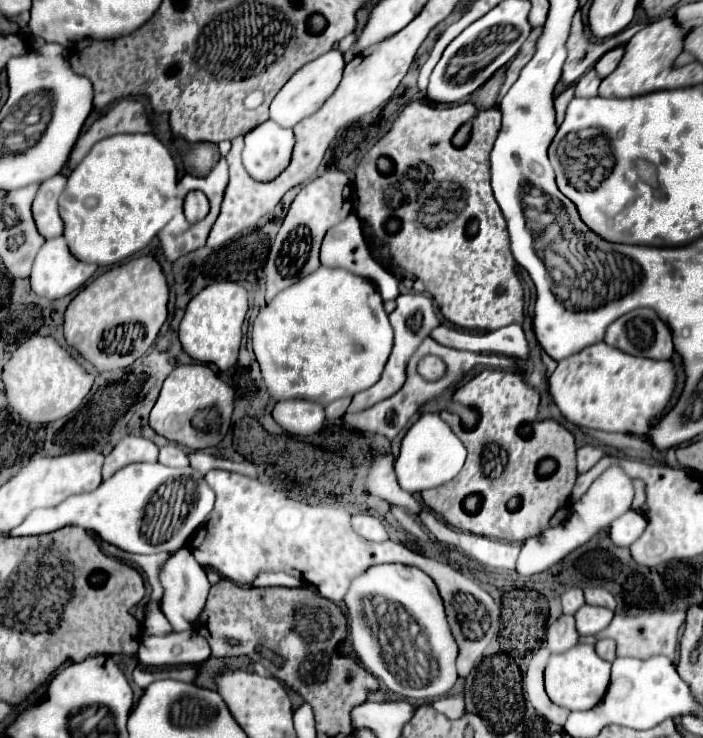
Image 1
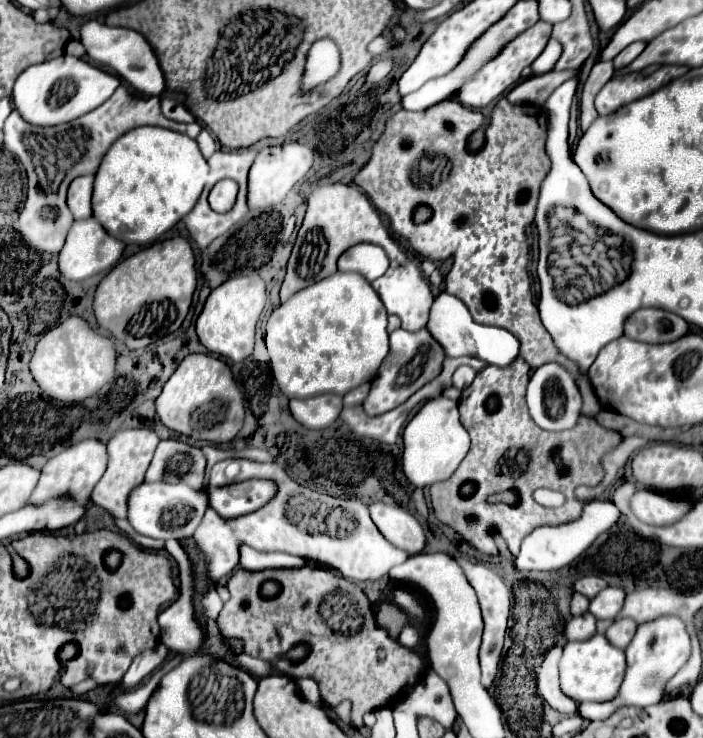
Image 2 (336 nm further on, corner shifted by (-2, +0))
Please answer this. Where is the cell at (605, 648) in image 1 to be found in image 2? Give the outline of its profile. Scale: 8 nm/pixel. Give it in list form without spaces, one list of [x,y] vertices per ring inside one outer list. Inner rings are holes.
[[[616,619],[608,631],[606,631],[606,639],[618,647],[618,649],[626,649],[626,645],[632,641],[632,635],[636,633],[636,623],[632,623],[632,619]]]

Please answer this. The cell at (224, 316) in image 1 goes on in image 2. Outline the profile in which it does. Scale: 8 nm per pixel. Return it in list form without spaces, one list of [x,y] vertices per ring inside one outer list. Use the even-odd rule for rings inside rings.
[[[240,275],[224,281],[220,287],[216,287],[206,303],[202,313],[196,319],[196,333],[200,343],[216,355],[224,355],[232,359],[232,363],[242,363],[246,357],[252,355],[254,349],[254,329],[258,323],[258,317],[266,303],[266,285],[260,279],[260,275]]]

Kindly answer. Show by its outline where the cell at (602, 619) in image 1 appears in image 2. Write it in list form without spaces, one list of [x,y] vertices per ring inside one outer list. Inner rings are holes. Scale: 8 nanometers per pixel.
[[[606,587],[590,601],[590,613],[596,619],[616,619],[624,603],[624,589],[620,587]]]

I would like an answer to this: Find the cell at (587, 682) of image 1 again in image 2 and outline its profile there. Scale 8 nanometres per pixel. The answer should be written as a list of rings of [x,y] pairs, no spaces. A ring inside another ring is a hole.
[[[594,635],[588,641],[574,641],[564,647],[564,655],[560,659],[560,689],[576,703],[610,701],[620,689],[624,669],[624,651],[612,647],[604,635]]]

